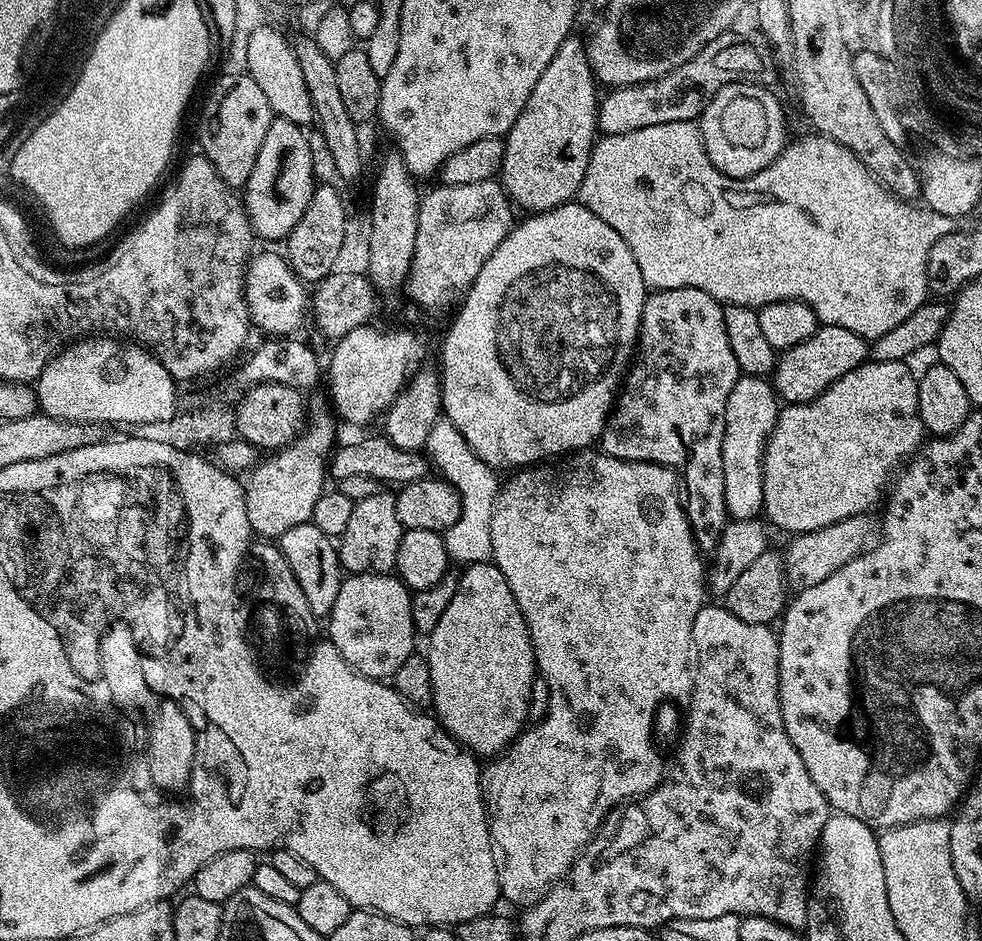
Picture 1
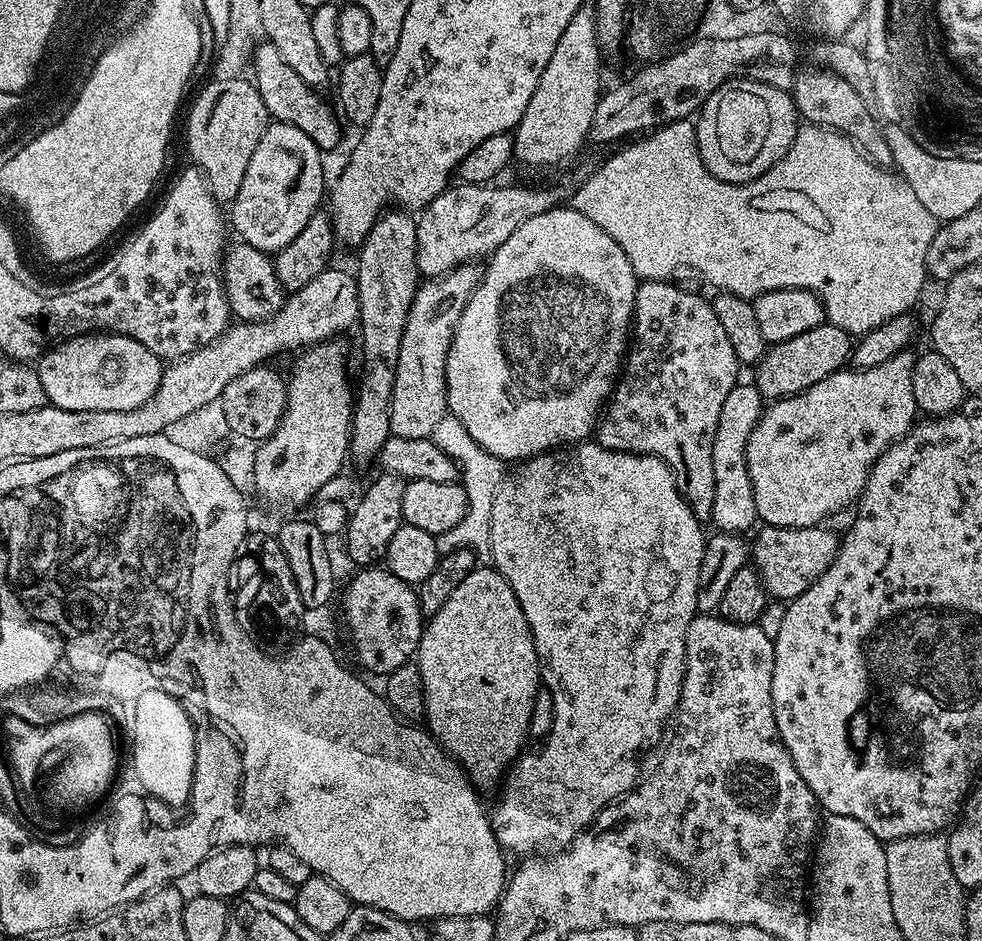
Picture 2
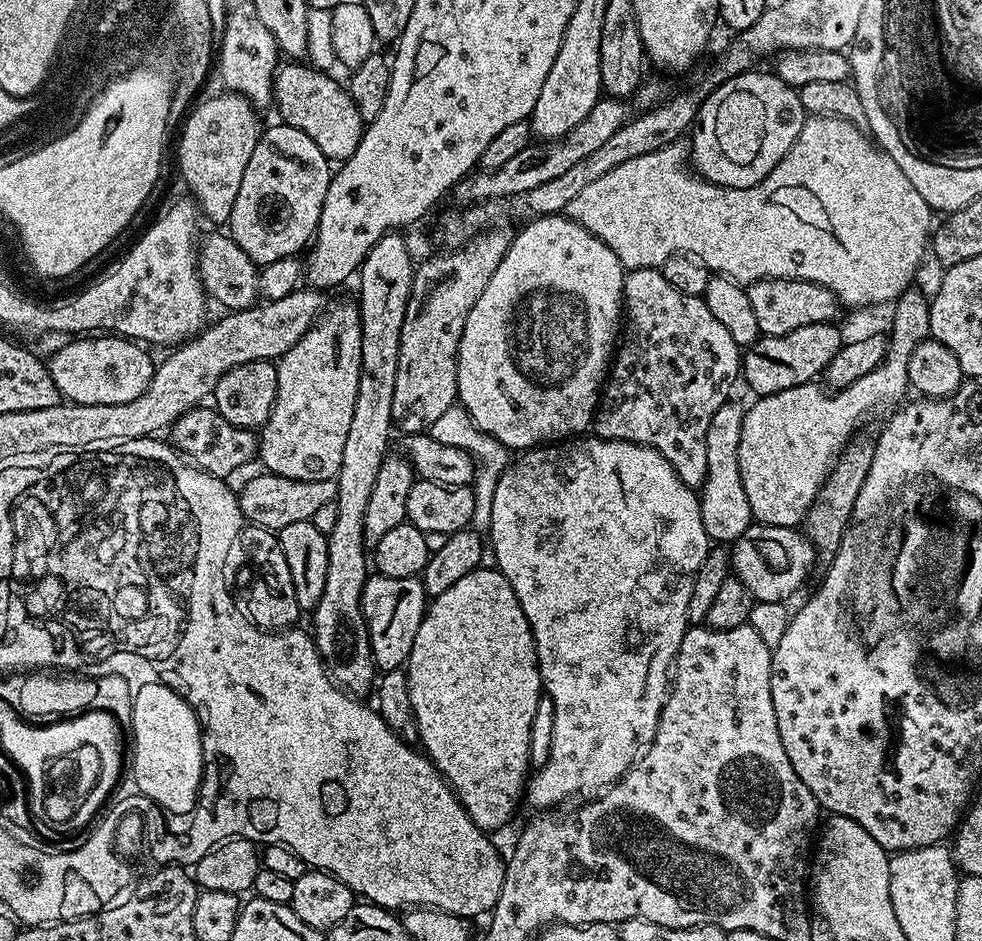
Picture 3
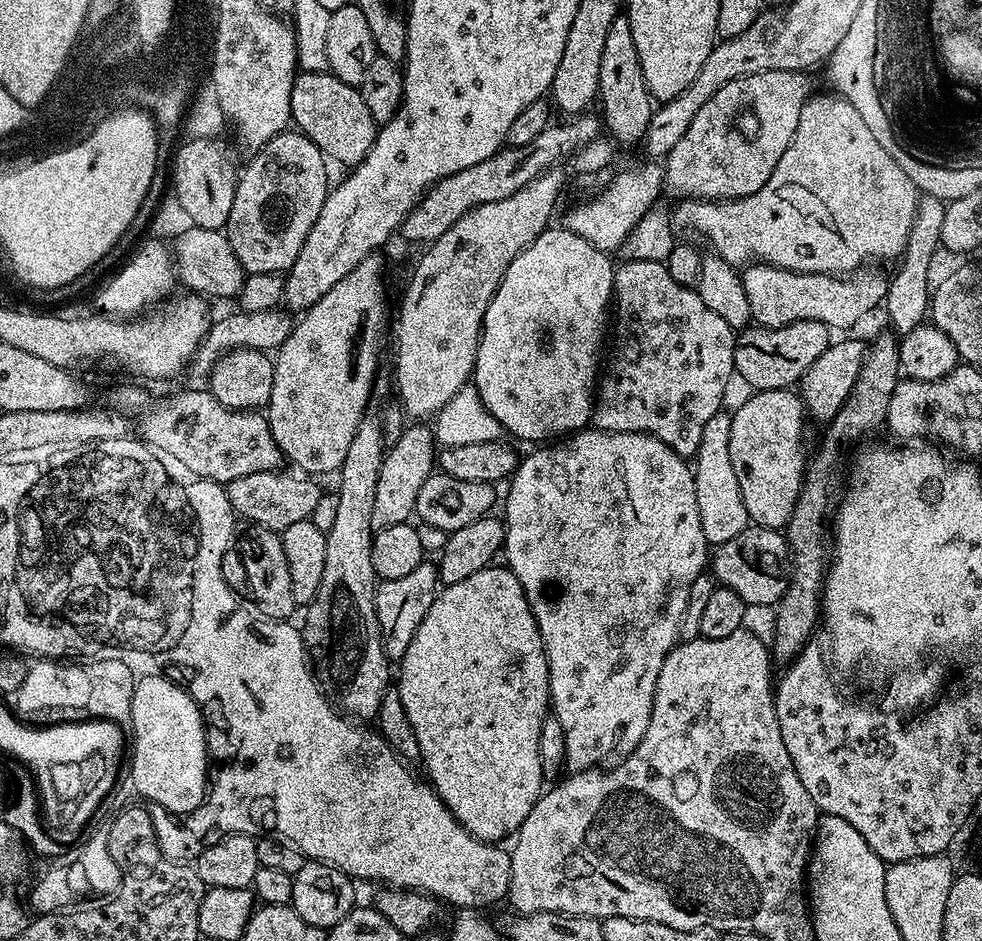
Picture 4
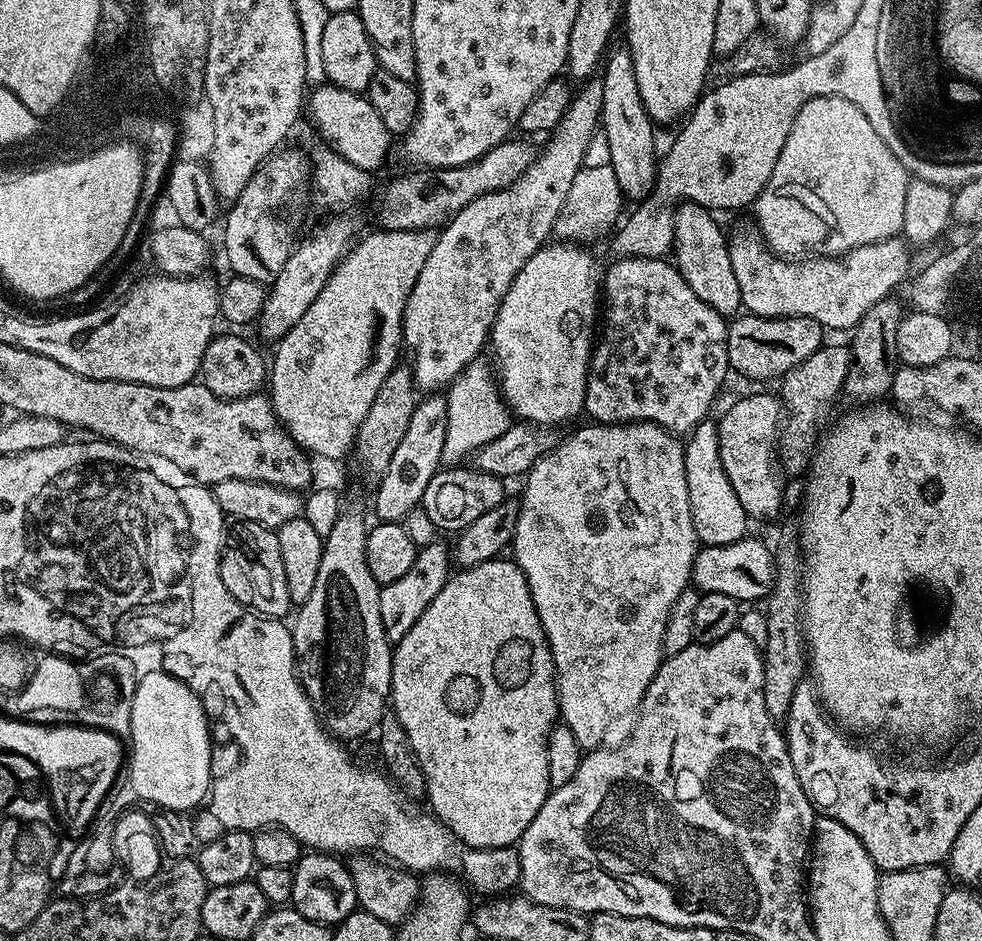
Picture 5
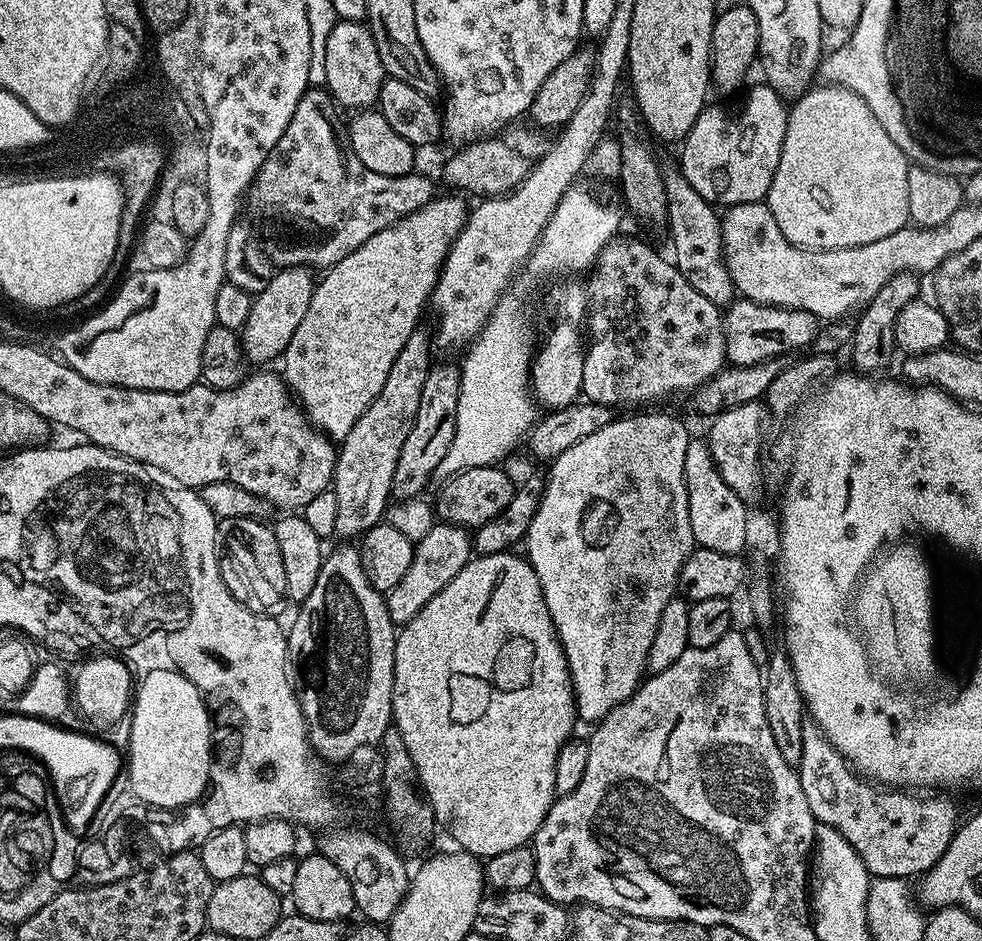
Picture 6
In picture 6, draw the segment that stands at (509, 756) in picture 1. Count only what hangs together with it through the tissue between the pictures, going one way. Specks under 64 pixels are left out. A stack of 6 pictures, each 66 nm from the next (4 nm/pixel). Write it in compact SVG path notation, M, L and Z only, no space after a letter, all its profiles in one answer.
M644 410L641 416L628 416L632 414L624 414L621 418L613 418L609 424L602 426L602 430L598 430L595 434L590 434L587 438L582 438L582 442L574 442L574 446L570 446L570 450L562 450L562 454L558 454L556 459L551 461L549 472L546 472L544 482L544 493L540 495L538 502L538 510L534 514L534 518L528 527L528 534L522 541L523 551L526 553L526 559L532 564L534 574L538 574L538 582L542 586L542 598L546 602L546 610L550 610L550 618L554 622L554 630L560 639L562 650L566 654L566 662L570 670L570 678L572 679L572 693L576 695L576 714L581 721L592 720L598 722L606 714L610 714L610 710L614 710L622 702L626 702L636 693L636 689L642 683L642 677L646 672L648 655L650 654L650 642L654 642L654 633L658 631L658 622L662 619L662 610L666 610L666 602L670 602L672 597L677 595L678 585L680 583L680 571L686 562L686 558L692 552L692 549L697 547L696 539L694 538L694 530L690 530L690 510L688 509L688 499L686 498L686 478L684 477L684 467L686 466L686 446L690 439L688 428L676 416L667 416L664 412L652 412L656 410Z

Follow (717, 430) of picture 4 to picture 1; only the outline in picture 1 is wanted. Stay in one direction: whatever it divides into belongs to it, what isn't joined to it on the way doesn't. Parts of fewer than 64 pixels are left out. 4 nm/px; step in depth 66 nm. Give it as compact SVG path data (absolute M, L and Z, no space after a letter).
M741 375L726 398L722 434L722 487L726 490L726 510L732 520L754 520L763 513L762 474L764 444L774 430L782 404L775 388L763 376Z

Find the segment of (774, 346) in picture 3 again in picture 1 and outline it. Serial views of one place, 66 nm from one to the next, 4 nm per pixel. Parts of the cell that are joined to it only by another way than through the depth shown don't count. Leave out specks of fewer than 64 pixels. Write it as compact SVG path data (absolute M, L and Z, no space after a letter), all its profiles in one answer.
M826 324L817 327L813 336L806 338L806 342L798 342L798 346L783 349L777 355L776 369L772 371L770 383L785 405L808 404L834 382L838 382L842 374L850 374L850 370L865 363L869 356L869 341L854 334L854 330L842 330L842 326Z

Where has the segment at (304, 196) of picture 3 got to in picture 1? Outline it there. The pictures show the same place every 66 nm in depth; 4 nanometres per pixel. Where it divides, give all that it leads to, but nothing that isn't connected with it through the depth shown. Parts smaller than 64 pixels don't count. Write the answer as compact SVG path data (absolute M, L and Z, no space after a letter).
M273 118L270 130L266 130L266 138L262 138L254 170L250 170L250 178L242 189L244 212L259 239L261 236L264 240L283 241L290 230L298 226L298 218L306 214L306 206L310 206L318 180L312 177L316 172L312 165L312 144L304 132L307 131L299 124Z

